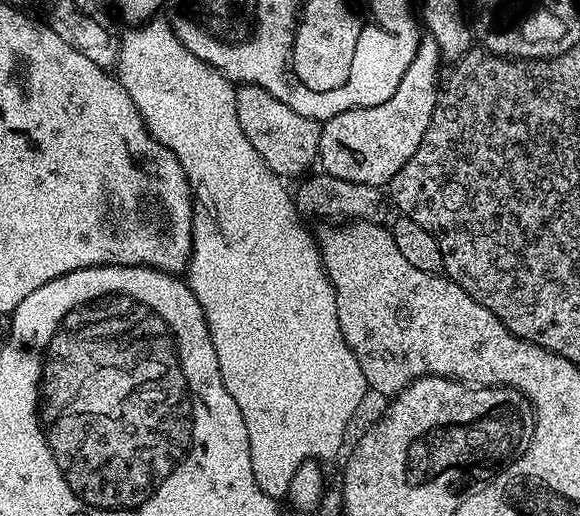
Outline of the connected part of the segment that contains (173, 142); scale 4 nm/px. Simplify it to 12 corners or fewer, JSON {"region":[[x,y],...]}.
{"region":[[167,19],[114,72],[192,191],[191,288],[254,482],[368,383],[237,89]]}

